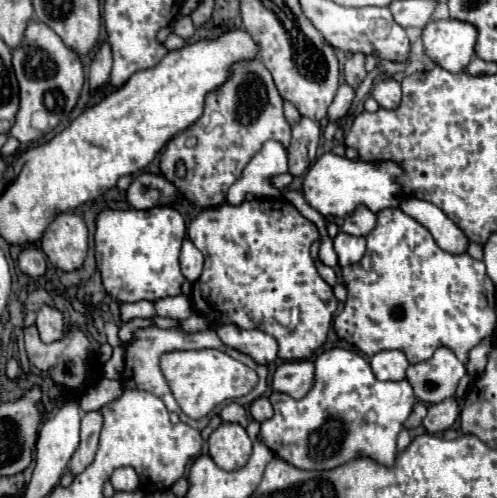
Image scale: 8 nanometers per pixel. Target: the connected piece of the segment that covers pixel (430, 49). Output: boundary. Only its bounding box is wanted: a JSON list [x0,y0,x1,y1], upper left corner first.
[422,20,476,72]

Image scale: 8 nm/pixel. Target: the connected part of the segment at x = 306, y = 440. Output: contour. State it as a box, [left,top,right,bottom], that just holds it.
[258,348,416,470]

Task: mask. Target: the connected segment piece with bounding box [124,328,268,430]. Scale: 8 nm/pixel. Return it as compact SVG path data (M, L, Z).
M144 328L144 330L138 330L138 332L134 334L134 338L130 340L130 344L126 346L124 376L126 376L126 380L132 380L138 390L144 390L144 392L150 392L150 394L158 396L158 398L166 404L166 408L168 408L170 412L176 412L176 414L180 416L182 422L186 422L186 424L190 424L190 426L202 430L202 428L210 422L212 414L208 414L206 418L200 418L200 420L192 420L192 418L188 418L188 416L180 410L180 406L178 406L178 402L174 400L172 390L170 390L170 386L168 386L168 382L166 382L166 378L164 378L164 372L160 370L160 356L162 356L162 354L168 354L168 352L172 352L172 350L204 350L204 348L222 350L222 352L230 354L232 358L238 358L240 362L248 364L248 366L256 366L258 376L260 376L260 382L258 382L258 396L262 396L262 394L266 392L266 388L268 388L268 368L262 366L262 364L256 364L256 362L254 362L252 358L248 358L246 354L242 354L242 352L238 352L238 350L234 350L234 348L224 346L222 340L216 336L216 332L214 332L212 328L206 330L206 332L198 332L198 334L184 334L184 332L178 332L178 330L162 330L162 328Z

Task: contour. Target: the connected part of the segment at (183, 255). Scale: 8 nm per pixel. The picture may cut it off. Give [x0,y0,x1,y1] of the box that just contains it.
[180,238,204,282]

